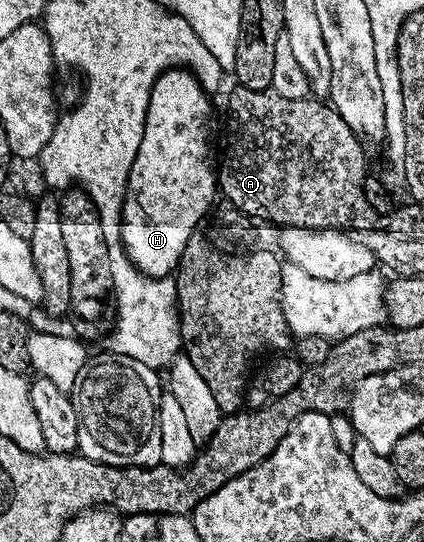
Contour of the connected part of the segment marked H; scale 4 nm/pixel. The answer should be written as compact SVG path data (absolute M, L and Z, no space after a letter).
M182 67L166 69L155 81L155 87L151 92L141 147L137 151L137 159L133 159L133 167L127 180L127 195L123 199L123 219L121 222L122 250L127 254L127 258L147 277L170 277L178 270L179 260L183 257L189 239L200 228L199 220L206 215L211 200L217 197L217 169L214 164L211 166L211 141L207 138L207 120L211 117L211 101L207 97L210 97L208 90L204 89L202 83L195 78L195 74L190 69Z

